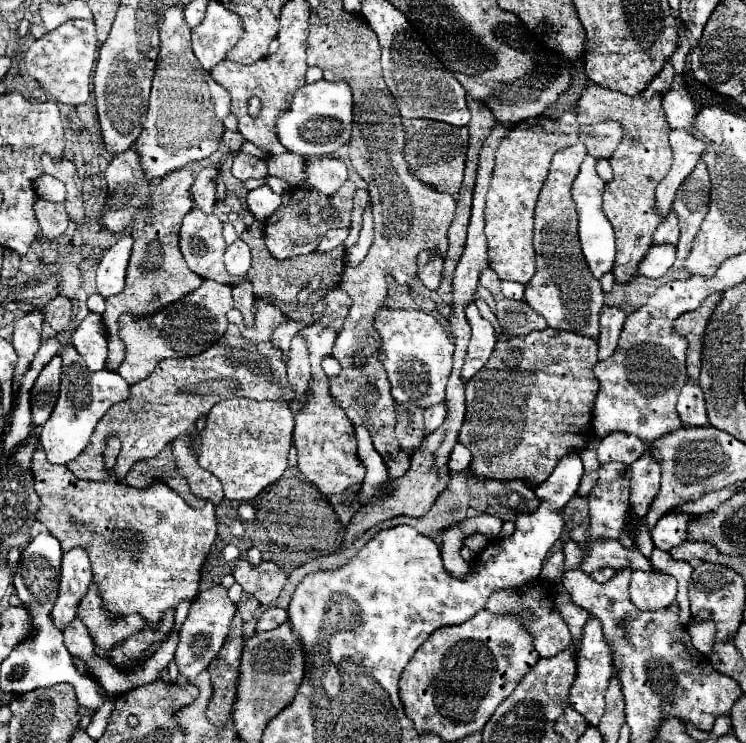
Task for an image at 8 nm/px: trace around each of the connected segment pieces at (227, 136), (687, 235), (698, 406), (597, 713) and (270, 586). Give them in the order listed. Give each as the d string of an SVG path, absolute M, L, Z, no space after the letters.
M226 130L224 136L222 136L222 142L226 144L226 148L230 148L230 152L238 152L238 150L241 150L244 136L242 136L240 132L230 132L230 130Z
M698 162L684 184L678 188L674 200L674 212L680 222L680 242L676 246L676 256L682 260L692 248L692 240L700 230L700 224L708 212L710 202L710 178L704 162Z
M688 380L680 392L678 406L676 406L682 422L686 426L706 426L708 424L708 414L706 414L706 404L704 404L704 390Z
M590 616L588 622L584 624L584 634L580 642L576 644L576 678L570 688L570 704L574 710L578 710L588 724L598 726L602 714L604 714L604 692L606 692L606 682L612 672L612 656L610 648L604 640L604 632L600 628L600 620L596 616Z
M238 560L234 578L244 592L252 594L260 604L274 602L286 584L286 574L274 562L260 562L254 566L248 560Z

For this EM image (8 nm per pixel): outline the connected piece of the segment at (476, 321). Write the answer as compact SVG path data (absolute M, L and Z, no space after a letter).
M474 302L466 308L466 312L468 312L468 322L472 326L472 338L470 338L466 362L462 368L462 378L470 380L472 374L476 374L488 362L496 344L496 332L492 324L480 316Z

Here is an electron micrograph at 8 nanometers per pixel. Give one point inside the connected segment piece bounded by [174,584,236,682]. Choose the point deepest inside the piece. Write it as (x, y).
(201, 637)

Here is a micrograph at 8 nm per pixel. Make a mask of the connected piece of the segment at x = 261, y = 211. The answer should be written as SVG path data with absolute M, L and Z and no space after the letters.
M260 186L256 190L250 190L248 196L246 196L246 204L248 204L248 210L256 216L256 220L264 222L272 212L276 212L276 208L280 206L280 194L272 192L270 186Z

